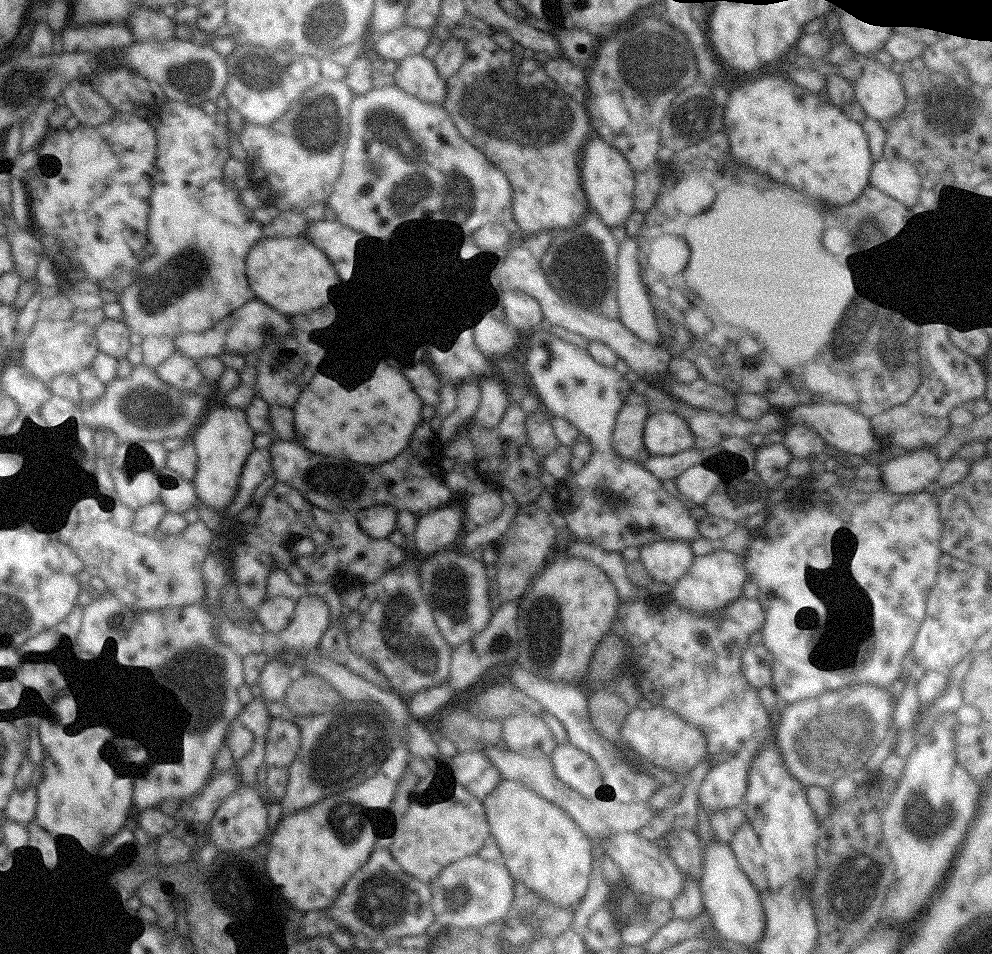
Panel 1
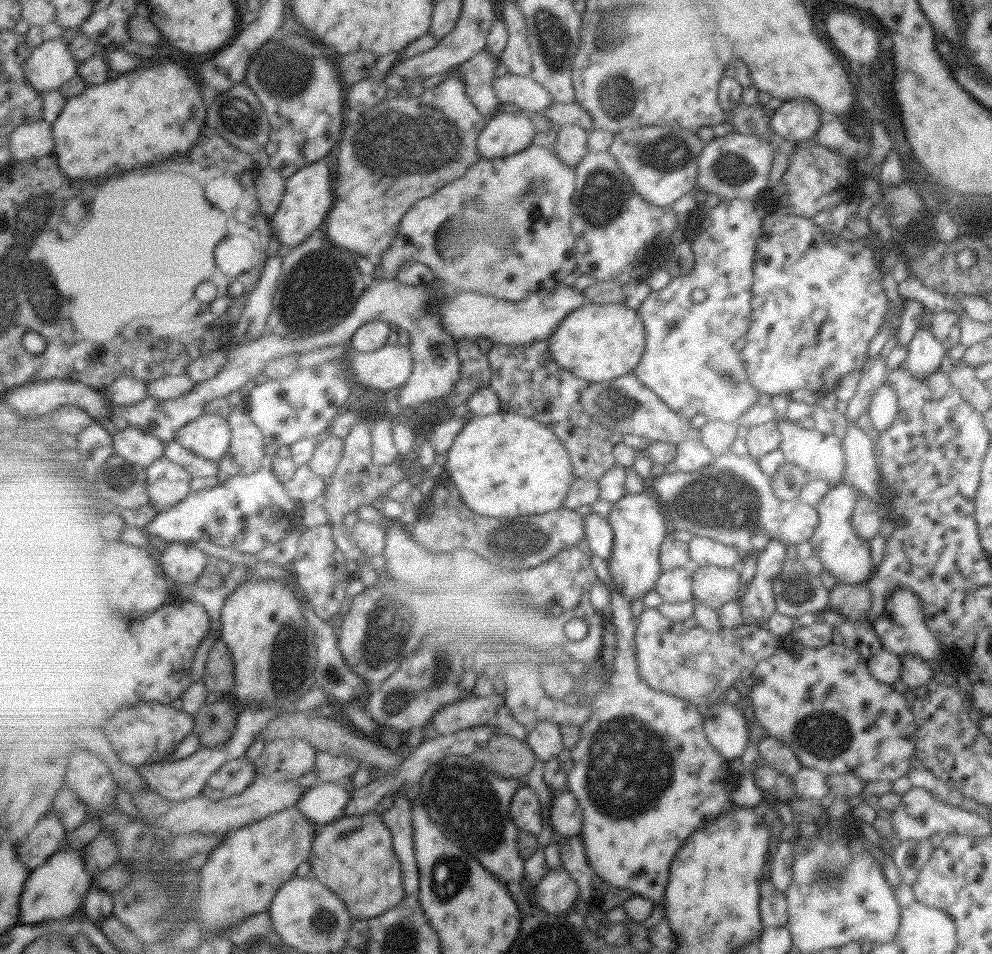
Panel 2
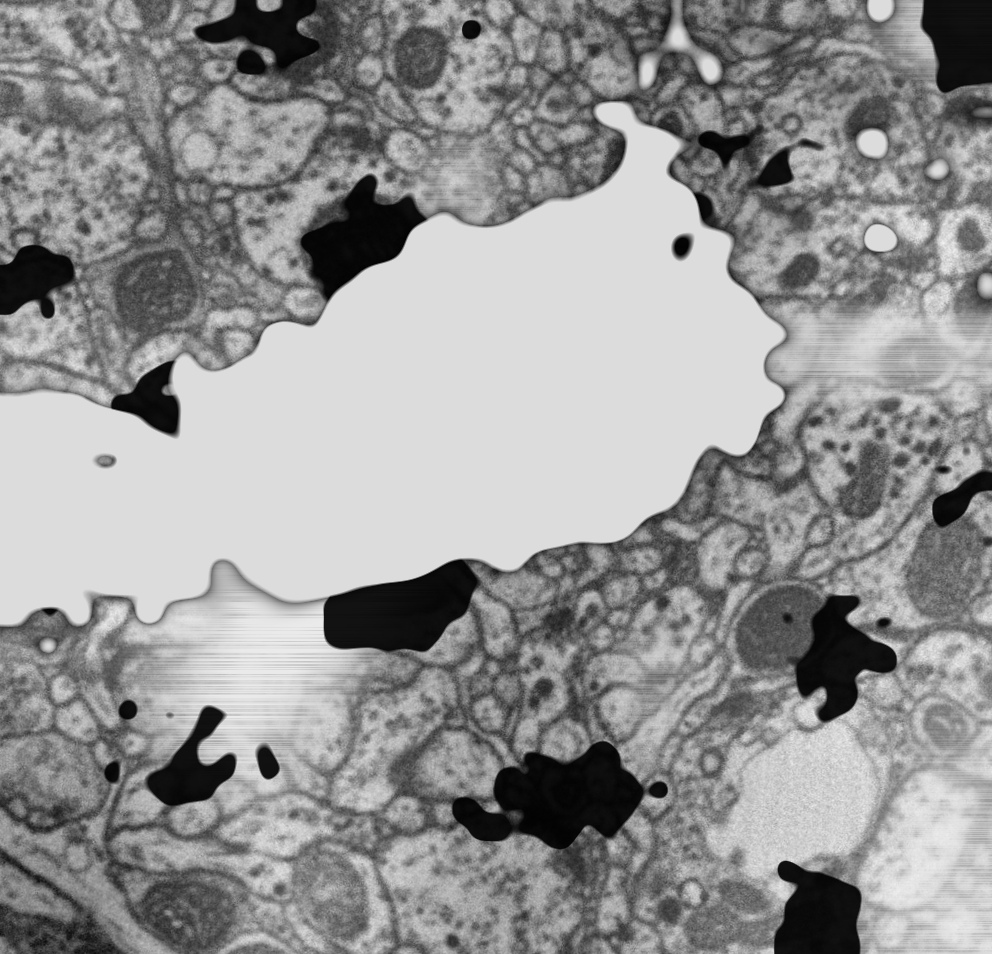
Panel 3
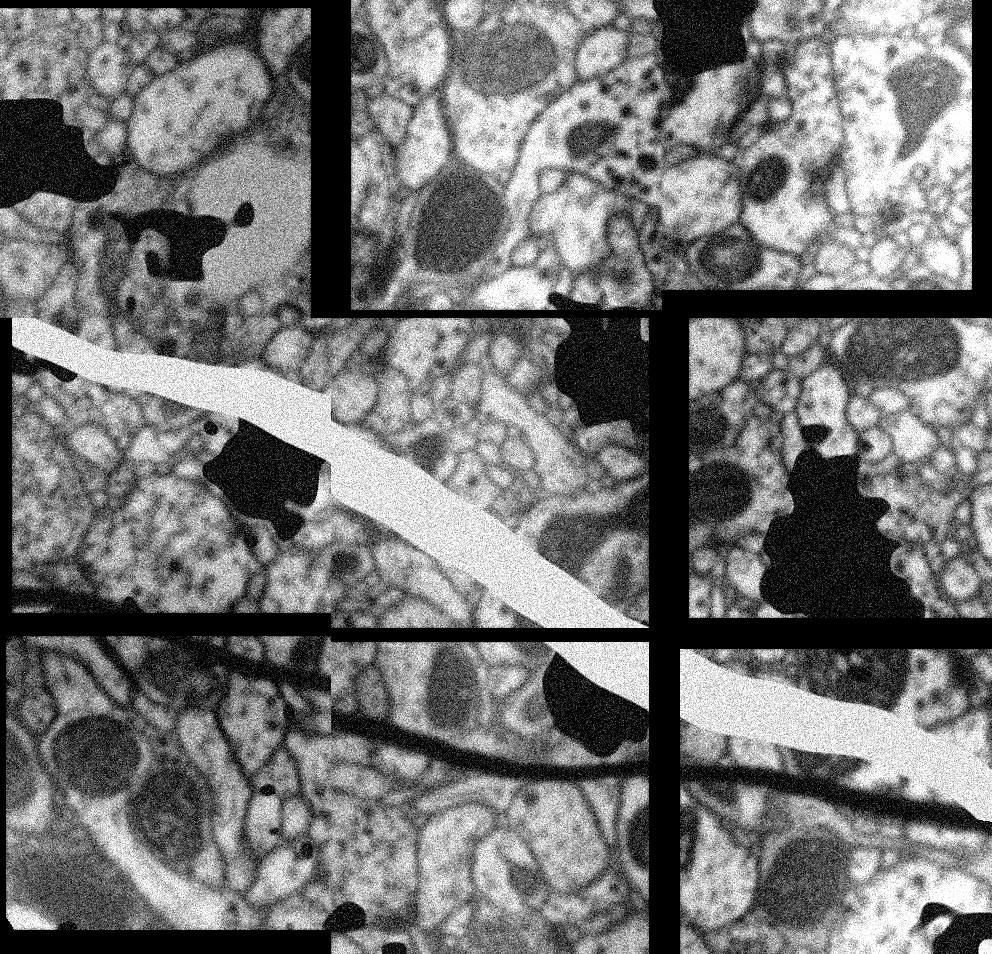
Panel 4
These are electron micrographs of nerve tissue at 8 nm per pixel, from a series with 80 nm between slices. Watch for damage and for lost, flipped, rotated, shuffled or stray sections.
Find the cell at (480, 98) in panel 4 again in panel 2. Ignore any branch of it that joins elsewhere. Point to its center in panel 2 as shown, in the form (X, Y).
(404, 149)

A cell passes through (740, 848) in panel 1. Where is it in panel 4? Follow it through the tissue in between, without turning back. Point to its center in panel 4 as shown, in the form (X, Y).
(262, 824)

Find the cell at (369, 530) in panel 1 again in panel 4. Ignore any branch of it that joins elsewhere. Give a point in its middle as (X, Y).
(619, 464)

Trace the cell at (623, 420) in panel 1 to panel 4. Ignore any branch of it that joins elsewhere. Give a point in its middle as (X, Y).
(391, 415)

